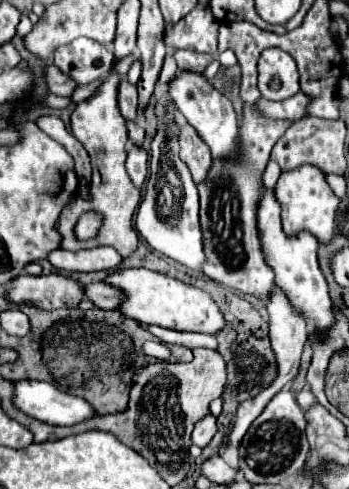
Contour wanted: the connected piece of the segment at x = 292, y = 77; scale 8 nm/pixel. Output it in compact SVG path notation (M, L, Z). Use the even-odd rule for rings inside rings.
M265 49L259 59L259 89L265 99L281 101L299 91L299 71L291 55L281 49ZM279 79L279 89L271 89L271 81Z

